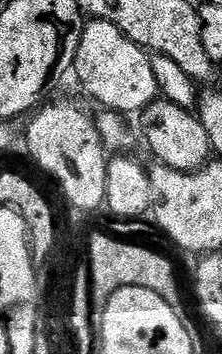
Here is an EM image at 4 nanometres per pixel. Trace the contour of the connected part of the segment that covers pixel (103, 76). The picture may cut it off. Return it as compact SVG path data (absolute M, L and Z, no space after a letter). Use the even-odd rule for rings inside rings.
M95 18L85 23L85 31L79 40L79 52L73 61L72 73L77 74L81 86L98 102L98 107L115 110L122 116L136 115L146 110L150 104L158 101L159 91L155 84L155 74L151 72L150 55L139 44L132 42L115 24L102 18Z

